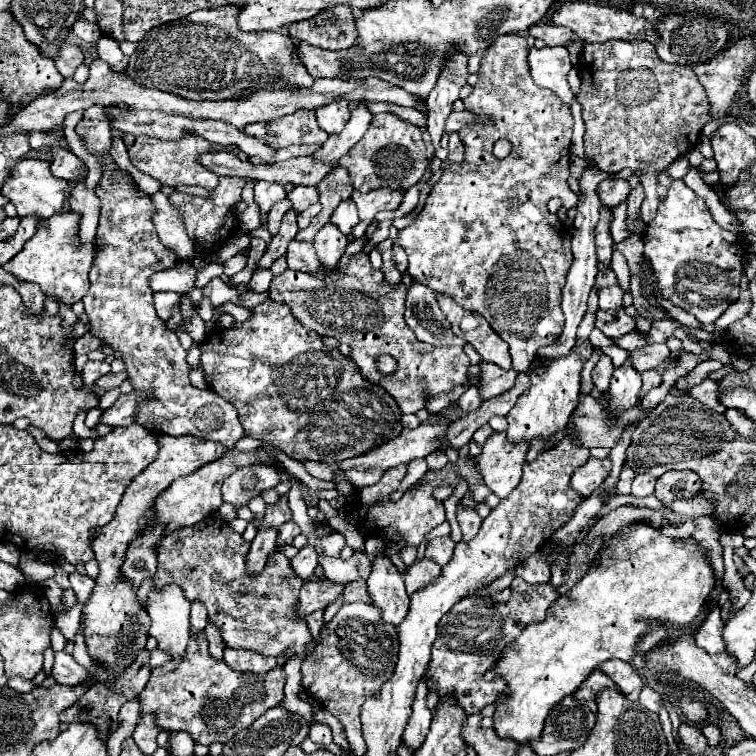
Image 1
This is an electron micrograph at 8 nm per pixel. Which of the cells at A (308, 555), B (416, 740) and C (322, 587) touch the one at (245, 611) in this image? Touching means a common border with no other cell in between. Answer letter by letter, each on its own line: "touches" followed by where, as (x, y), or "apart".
A: touches (296, 572)
B: apart
C: touches (298, 603)

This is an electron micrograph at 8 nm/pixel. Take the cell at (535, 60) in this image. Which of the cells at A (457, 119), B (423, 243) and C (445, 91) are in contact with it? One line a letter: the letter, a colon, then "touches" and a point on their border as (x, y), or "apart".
A: apart
B: touches (540, 86)
C: apart

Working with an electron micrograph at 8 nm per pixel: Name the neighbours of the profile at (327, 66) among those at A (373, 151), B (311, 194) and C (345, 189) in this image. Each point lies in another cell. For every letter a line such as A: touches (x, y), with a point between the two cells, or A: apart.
A: apart
B: apart
C: apart

